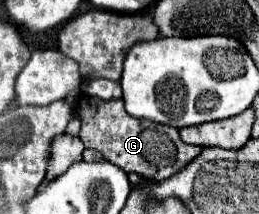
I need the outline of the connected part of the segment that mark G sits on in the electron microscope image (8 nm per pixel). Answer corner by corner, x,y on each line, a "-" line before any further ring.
81,95
75,103
75,113
81,119
81,141
85,147
101,151
107,161
121,167
125,173
137,173
149,181
163,181
183,169
193,157
199,155
201,147
187,145
181,141
179,131
169,125
159,125
147,121
139,121
123,109
121,99
103,101
99,97

